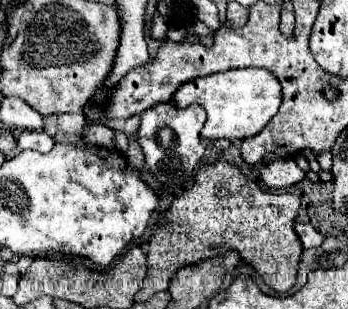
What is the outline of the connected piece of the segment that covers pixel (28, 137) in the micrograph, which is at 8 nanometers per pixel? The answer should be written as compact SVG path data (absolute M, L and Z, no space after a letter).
M23 130L17 136L17 144L19 144L19 150L37 150L37 152L45 154L55 146L55 140L43 130L35 130L35 132Z

